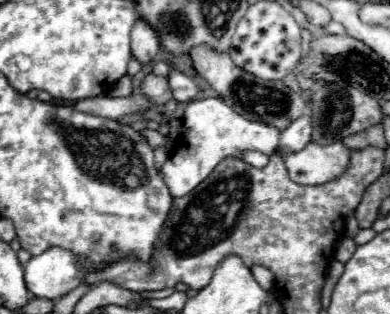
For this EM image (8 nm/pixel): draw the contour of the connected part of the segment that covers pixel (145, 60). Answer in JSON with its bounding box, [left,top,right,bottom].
[132,20,160,64]

